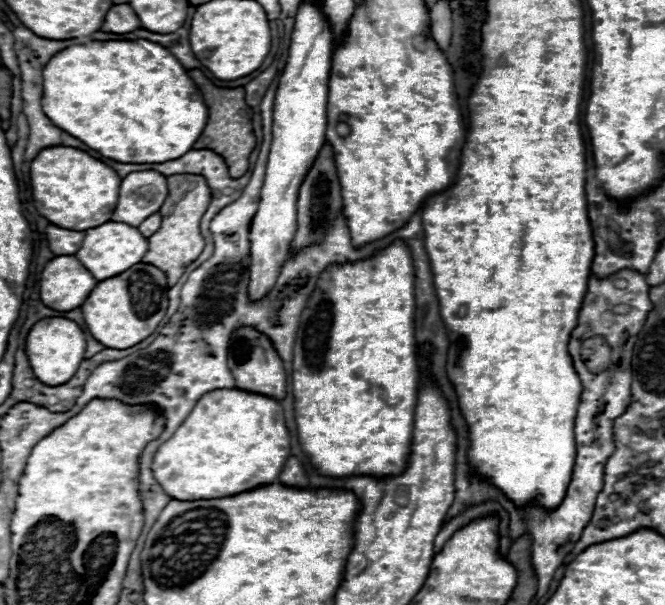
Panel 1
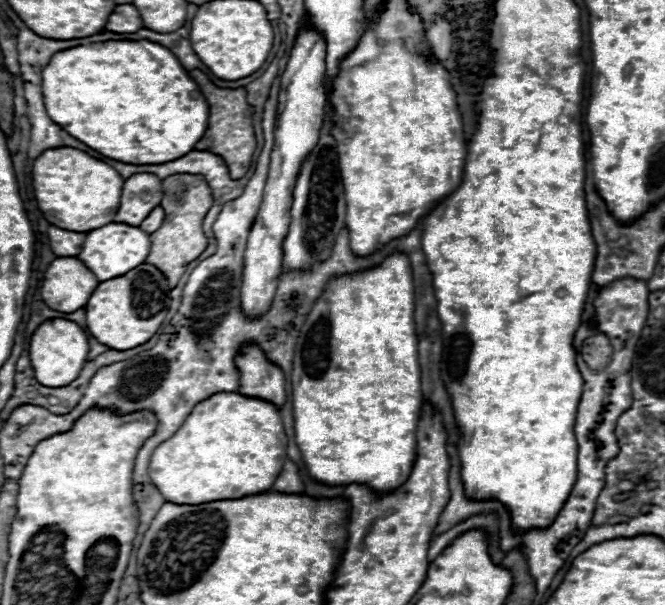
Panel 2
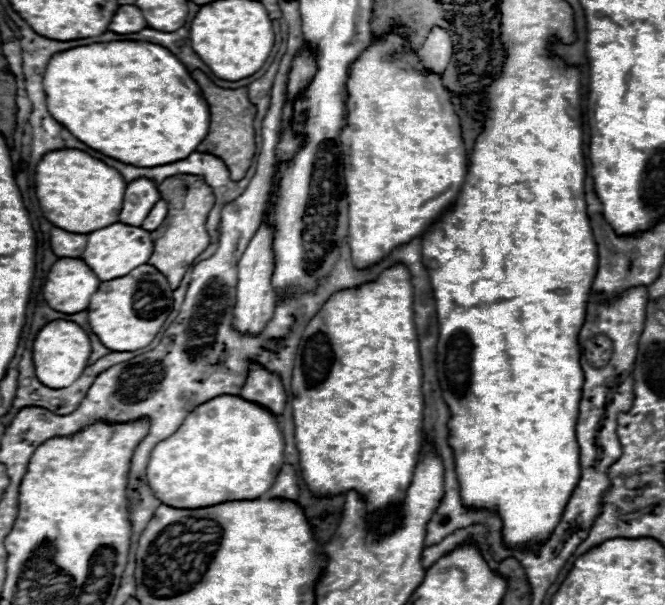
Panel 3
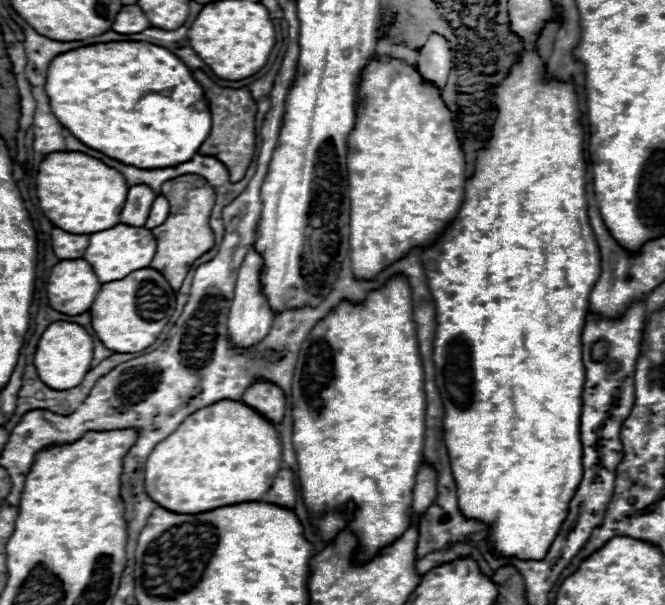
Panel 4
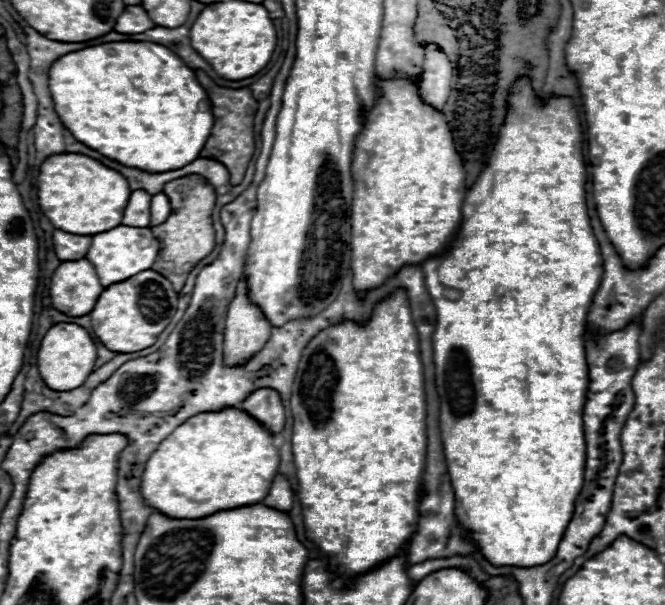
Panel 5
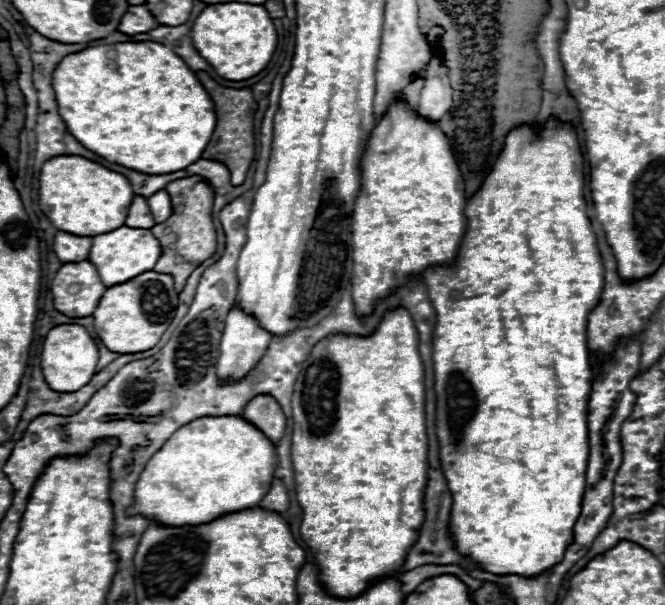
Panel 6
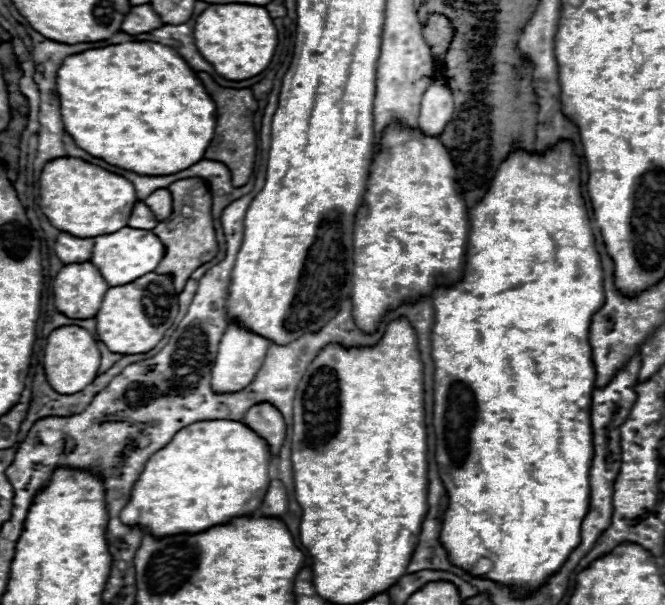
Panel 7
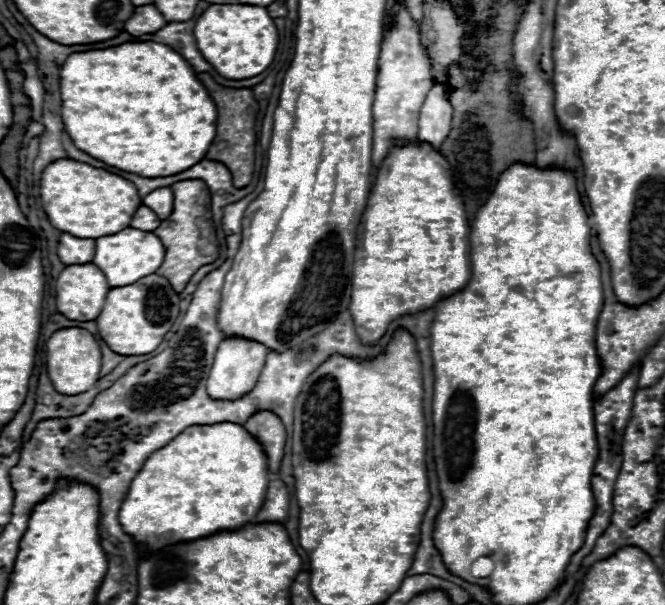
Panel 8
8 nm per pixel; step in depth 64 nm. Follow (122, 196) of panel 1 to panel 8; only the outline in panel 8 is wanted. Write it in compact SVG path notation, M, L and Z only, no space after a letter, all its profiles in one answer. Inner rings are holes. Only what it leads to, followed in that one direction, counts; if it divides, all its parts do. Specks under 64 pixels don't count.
M140 206L138 208L138 212L134 214L134 218L132 218L132 222L130 222L130 226L132 228L136 228L136 230L156 230L158 226L160 226L160 218L150 210L150 208L146 208L146 206Z

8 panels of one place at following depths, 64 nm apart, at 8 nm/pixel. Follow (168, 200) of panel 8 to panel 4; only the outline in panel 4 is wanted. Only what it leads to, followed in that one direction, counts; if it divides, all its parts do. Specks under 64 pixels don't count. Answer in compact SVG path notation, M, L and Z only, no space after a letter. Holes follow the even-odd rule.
M156 196L156 200L154 200L152 208L150 208L150 216L148 216L144 228L152 230L152 228L160 226L160 224L168 218L168 214L170 214L170 204L168 204L168 200L166 200L164 196Z

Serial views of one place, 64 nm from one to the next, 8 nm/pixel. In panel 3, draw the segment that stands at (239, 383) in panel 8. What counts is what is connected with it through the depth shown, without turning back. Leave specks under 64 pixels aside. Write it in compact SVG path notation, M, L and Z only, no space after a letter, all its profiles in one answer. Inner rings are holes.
M264 222L256 236L250 240L246 252L242 254L238 262L238 286L236 286L236 304L234 304L234 330L242 334L258 334L264 330L266 322L270 320L274 306L276 306L276 296L270 286L270 276L274 270L274 256L272 256L272 242L270 242L270 228Z

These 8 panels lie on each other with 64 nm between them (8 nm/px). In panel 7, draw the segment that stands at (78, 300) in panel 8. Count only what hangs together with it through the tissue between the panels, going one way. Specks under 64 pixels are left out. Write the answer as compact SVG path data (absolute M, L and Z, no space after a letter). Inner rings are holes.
M92 262L70 264L70 270L60 270L54 280L54 304L68 318L94 318L108 288Z

